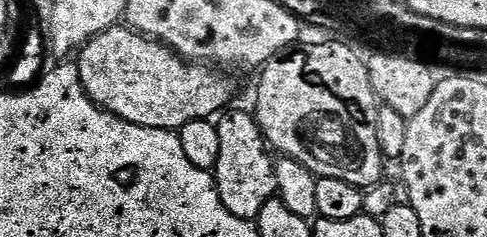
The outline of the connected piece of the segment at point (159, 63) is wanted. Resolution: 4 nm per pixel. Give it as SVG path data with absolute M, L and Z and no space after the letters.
M123 24L112 29L101 28L99 32L79 50L80 82L86 95L96 106L113 113L126 123L134 123L138 127L178 131L194 119L206 121L215 118L233 104L232 96L236 93L236 85L224 74L227 72L208 63L189 63L161 41L154 41Z

